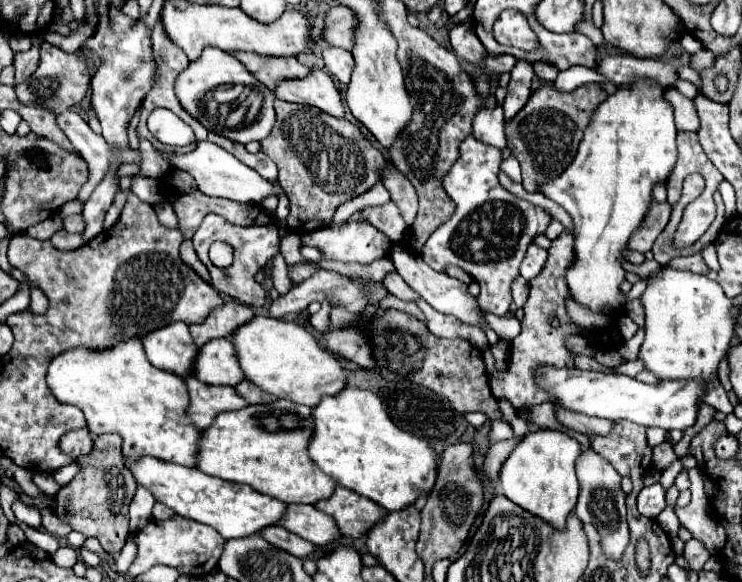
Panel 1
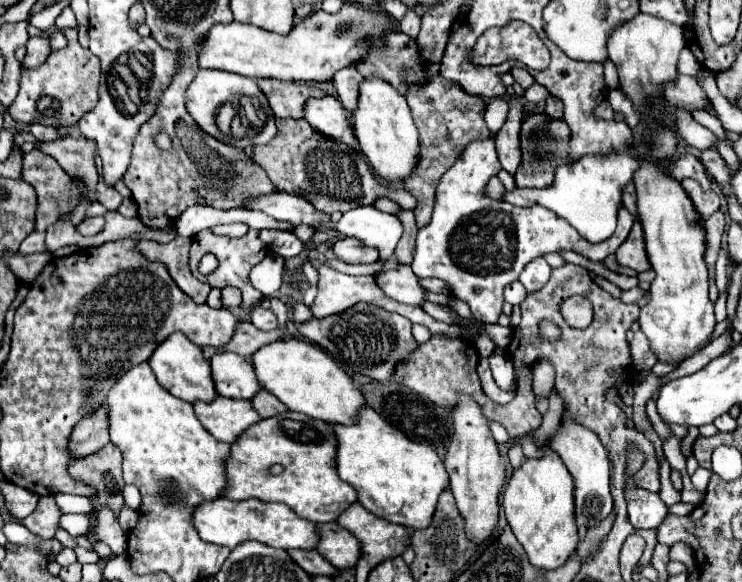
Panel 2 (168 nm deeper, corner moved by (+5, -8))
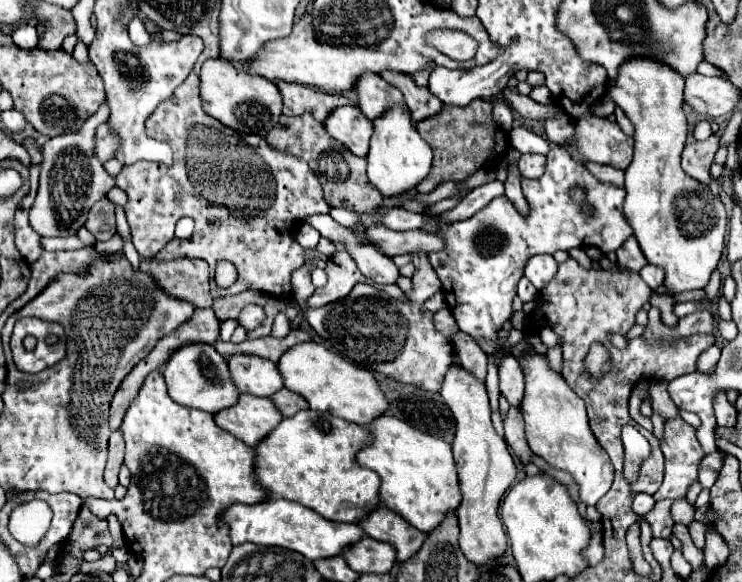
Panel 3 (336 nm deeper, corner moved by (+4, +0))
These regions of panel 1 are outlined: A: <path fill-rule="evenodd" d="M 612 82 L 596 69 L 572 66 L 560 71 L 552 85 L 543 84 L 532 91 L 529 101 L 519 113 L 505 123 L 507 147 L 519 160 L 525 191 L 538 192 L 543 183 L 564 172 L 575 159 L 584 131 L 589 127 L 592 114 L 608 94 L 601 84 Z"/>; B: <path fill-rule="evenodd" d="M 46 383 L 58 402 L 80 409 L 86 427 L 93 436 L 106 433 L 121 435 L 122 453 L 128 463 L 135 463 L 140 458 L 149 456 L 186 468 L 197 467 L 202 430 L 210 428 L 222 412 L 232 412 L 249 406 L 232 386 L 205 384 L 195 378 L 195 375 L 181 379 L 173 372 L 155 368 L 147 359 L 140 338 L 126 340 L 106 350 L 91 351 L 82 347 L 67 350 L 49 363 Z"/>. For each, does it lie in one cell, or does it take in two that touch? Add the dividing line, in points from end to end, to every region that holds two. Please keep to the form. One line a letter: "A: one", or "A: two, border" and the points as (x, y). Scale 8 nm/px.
A: two, border (600, 85), (598, 83), (580, 84), (568, 92), (558, 91), (551, 87)
B: two, border (184, 379), (189, 397), (189, 405), (185, 410), (185, 415), (201, 431)

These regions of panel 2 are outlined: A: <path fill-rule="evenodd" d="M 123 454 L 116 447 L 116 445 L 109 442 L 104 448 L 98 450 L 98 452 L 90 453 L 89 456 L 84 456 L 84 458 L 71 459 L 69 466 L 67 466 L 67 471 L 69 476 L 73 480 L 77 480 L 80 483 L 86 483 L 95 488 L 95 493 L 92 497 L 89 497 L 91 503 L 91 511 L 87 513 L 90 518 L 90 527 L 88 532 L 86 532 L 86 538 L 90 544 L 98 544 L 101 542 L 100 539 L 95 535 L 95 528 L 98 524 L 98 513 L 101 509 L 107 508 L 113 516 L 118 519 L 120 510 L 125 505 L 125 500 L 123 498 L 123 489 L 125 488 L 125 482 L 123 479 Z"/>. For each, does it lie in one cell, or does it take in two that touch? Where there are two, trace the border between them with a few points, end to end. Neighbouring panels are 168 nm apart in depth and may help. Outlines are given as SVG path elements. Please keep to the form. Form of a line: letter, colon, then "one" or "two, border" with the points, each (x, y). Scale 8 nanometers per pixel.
A: one

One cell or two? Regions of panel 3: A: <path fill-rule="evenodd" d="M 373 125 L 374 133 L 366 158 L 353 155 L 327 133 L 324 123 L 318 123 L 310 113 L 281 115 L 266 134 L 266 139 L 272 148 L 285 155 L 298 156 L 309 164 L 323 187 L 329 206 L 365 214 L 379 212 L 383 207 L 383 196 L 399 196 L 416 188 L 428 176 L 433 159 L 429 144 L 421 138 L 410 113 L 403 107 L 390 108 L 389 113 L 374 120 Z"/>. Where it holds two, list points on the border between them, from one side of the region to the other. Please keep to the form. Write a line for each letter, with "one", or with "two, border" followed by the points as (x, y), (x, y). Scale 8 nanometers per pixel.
A: two, border (366, 158), (366, 178), (382, 196)

